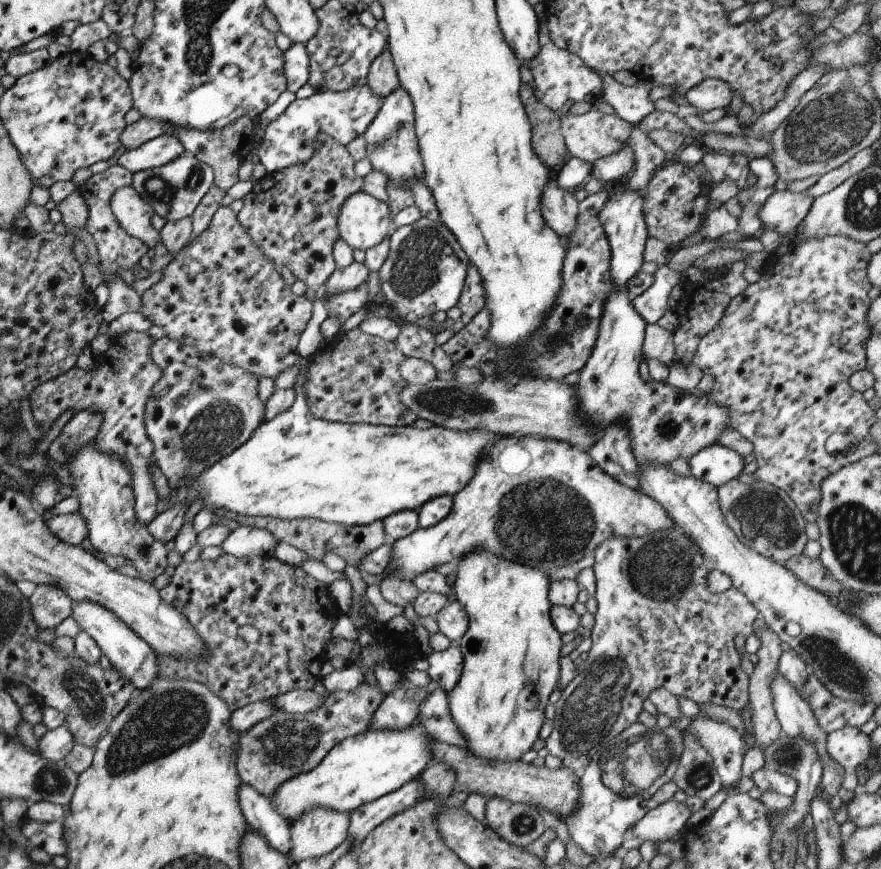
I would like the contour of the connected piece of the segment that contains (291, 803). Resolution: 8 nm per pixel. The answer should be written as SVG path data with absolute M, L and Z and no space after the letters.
M419 724L403 730L368 730L355 736L345 737L324 756L323 760L303 774L285 780L269 802L292 825L301 814L313 808L327 808L335 812L351 812L354 808L381 798L409 782L429 765L429 736L418 730Z

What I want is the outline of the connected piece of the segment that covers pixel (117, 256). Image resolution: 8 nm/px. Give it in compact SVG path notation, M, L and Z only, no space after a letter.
M110 163L110 167L101 173L91 175L83 184L81 190L81 198L85 201L87 208L87 222L85 222L85 230L89 233L89 236L95 240L95 246L97 246L97 260L99 260L99 272L101 274L101 280L109 282L111 278L115 278L117 270L119 268L125 268L129 270L131 266L135 266L139 262L139 258L147 252L148 248L139 240L133 236L129 236L115 220L111 208L109 208L109 200L113 196L113 192L121 186L129 186L131 184L131 176L126 168Z

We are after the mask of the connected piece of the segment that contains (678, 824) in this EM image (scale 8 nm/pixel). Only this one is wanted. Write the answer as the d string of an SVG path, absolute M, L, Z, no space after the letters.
M669 799L657 808L648 811L629 828L628 836L639 840L663 842L681 836L685 831L685 823L691 816L685 803Z

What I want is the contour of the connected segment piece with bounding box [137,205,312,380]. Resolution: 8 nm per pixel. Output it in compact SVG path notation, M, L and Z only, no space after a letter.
M228 205L221 206L215 210L207 228L199 233L186 247L183 247L179 252L174 254L173 259L168 262L161 270L159 280L152 284L148 289L143 291L143 294L139 298L141 306L137 312L141 313L152 325L161 326L164 332L164 337L169 340L175 340L176 343L185 344L185 346L195 346L199 349L199 352L203 354L209 354L209 356L215 356L219 358L221 362L225 364L235 365L239 368L253 374L257 380L260 378L269 378L275 380L277 374L281 374L283 370L291 368L293 364L297 364L300 359L297 353L297 340L309 317L311 316L311 302L307 298L302 296L294 295L289 289L289 285L285 284L276 270L275 264L269 260L261 248L257 248L249 234L241 228L241 224L237 222L237 214L235 214Z

